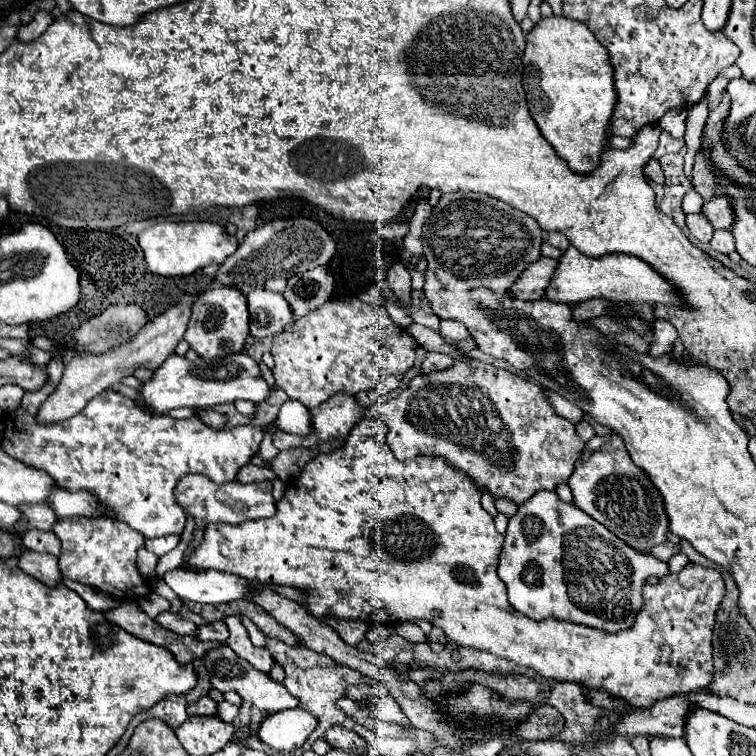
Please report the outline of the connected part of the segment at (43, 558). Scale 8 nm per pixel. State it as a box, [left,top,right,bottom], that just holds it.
[18,549,60,587]

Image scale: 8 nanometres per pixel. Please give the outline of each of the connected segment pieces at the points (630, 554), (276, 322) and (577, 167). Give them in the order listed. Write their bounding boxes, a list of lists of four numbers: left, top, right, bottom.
[[498,491,668,631],[248,289,294,339],[522,15,616,173]]

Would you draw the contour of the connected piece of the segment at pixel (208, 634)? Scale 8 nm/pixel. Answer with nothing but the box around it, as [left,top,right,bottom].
[198,621,230,643]

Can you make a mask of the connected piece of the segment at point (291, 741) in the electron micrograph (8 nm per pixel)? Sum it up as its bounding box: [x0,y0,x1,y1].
[258,709,318,751]

